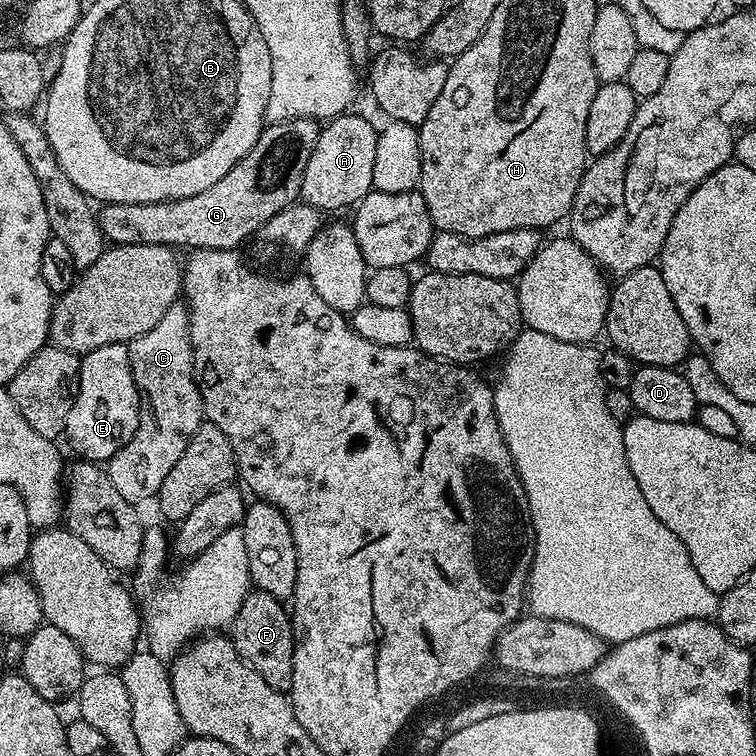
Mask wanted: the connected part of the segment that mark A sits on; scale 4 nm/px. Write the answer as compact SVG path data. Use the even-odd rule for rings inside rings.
M352 115L333 116L321 127L318 142L314 142L314 150L310 153L310 162L306 162L306 174L302 174L299 199L324 214L336 212L339 208L351 209L367 192L373 191L378 128L366 117Z

